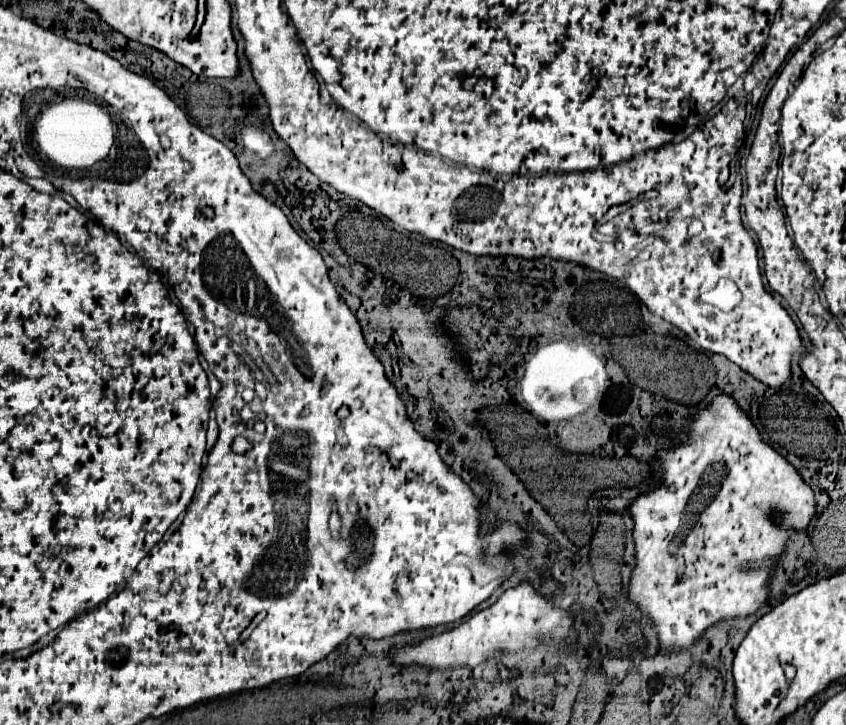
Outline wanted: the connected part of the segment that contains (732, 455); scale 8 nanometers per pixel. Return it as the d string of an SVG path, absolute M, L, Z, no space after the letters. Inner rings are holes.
M718 395L710 405L706 405L698 415L692 417L692 421L688 423L688 431L690 431L690 439L682 445L682 447L674 447L670 451L660 451L658 457L662 461L662 487L658 487L652 493L640 495L638 499L632 501L630 505L630 513L634 519L634 543L636 543L636 569L632 573L632 581L630 581L630 599L640 605L640 609L644 613L648 613L654 619L656 631L658 631L658 639L664 647L690 647L694 641L700 639L700 635L704 633L704 629L708 629L708 625L720 621L720 619L732 619L732 617L746 617L756 613L760 607L766 605L766 597L768 597L768 579L770 579L770 567L774 563L774 557L780 555L780 551L786 547L788 537L792 535L792 531L802 531L806 529L812 513L812 505L814 505L814 493L812 489L802 481L802 477L798 477L796 469L778 453L774 451L768 443L764 443L756 431L756 427L750 423L750 417L736 405L736 401L728 395ZM714 465L722 465L726 469L726 477L722 479L722 493L720 499L712 499L708 505L702 505L704 499L694 499L692 495L698 491L704 473L714 467ZM772 515L778 517L780 525L774 525Z

